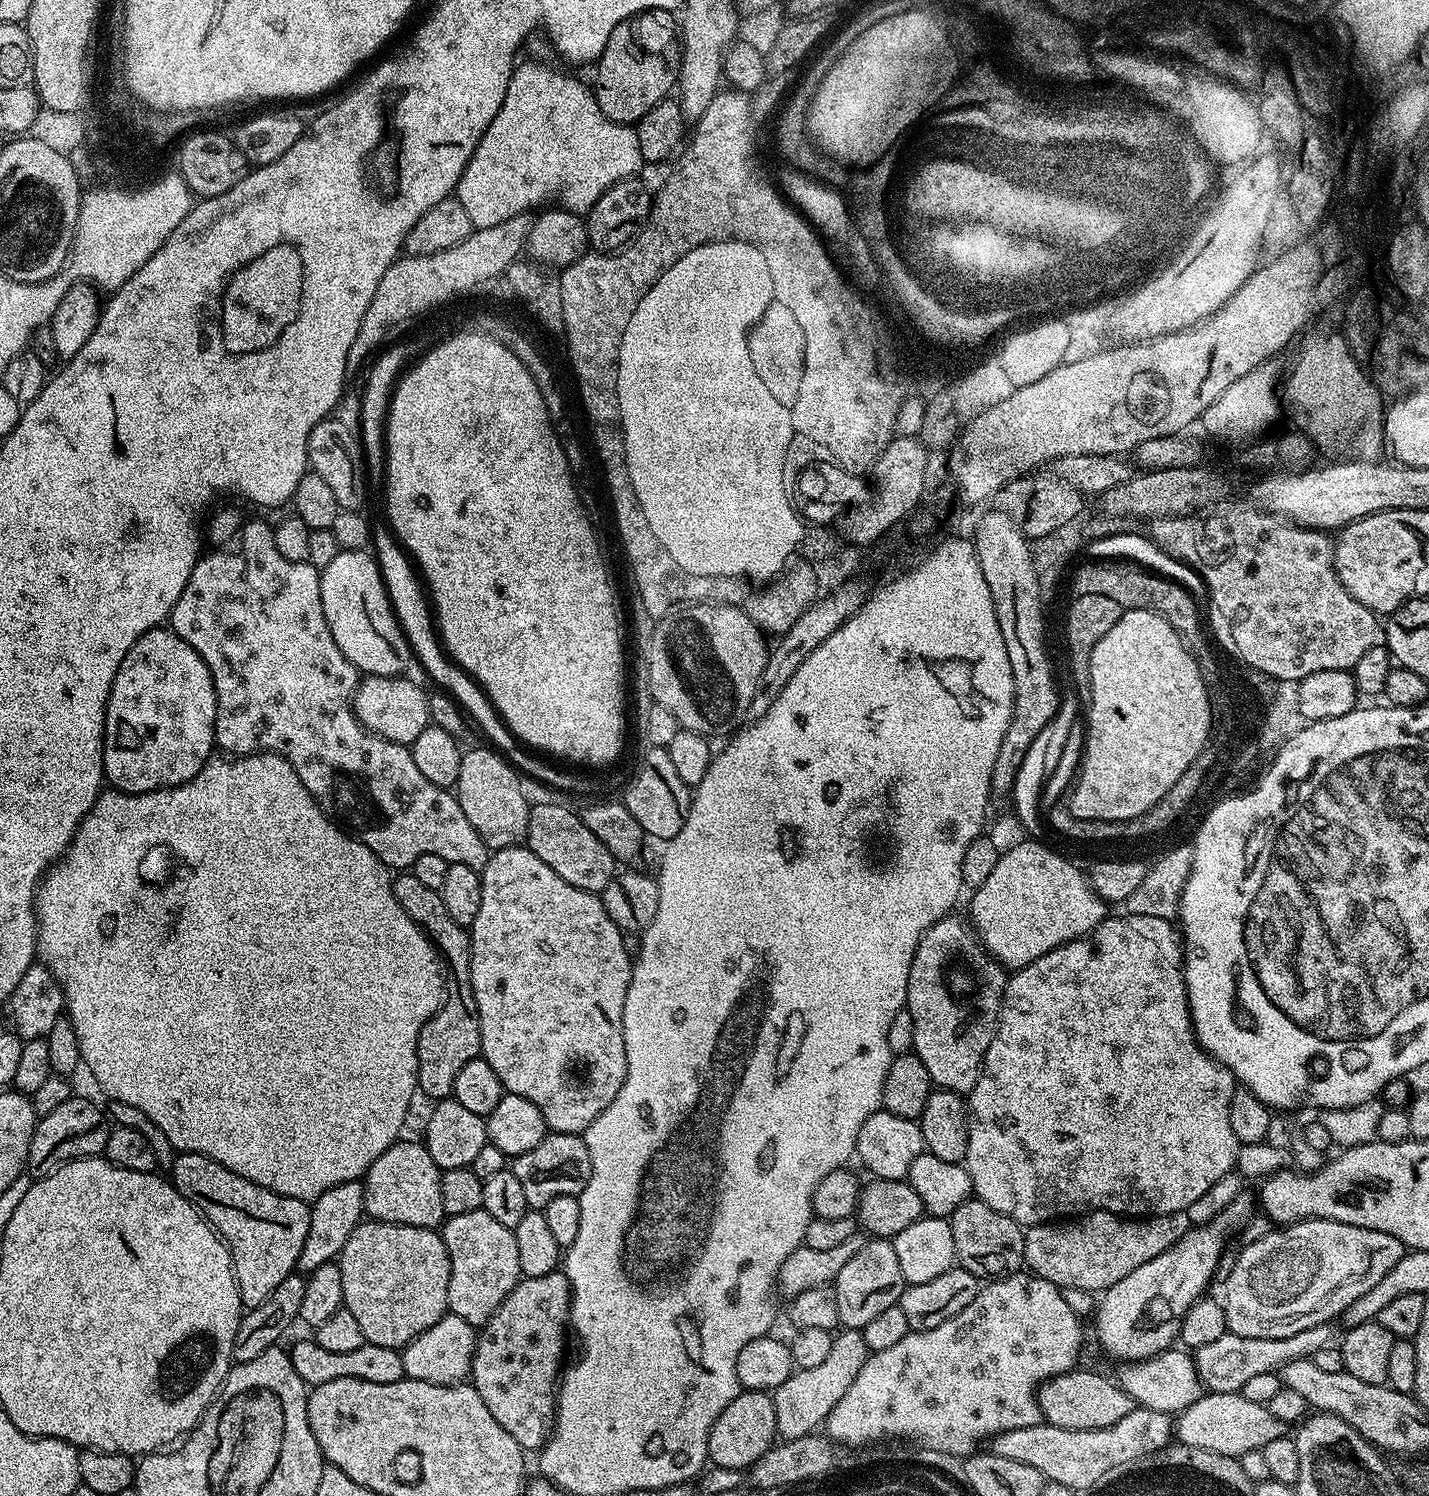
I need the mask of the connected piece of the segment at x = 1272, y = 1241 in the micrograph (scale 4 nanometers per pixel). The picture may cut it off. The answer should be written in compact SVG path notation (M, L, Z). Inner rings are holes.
M1297 1220L1294 1224L1277 1227L1275 1230L1269 1230L1262 1238L1254 1242L1244 1244L1241 1252L1237 1254L1236 1261L1232 1264L1232 1269L1228 1272L1228 1281L1224 1284L1224 1296L1222 1303L1224 1305L1224 1317L1228 1323L1228 1331L1238 1334L1242 1338L1290 1338L1290 1334L1298 1334L1298 1330L1310 1330L1310 1326L1318 1326L1335 1321L1354 1302L1354 1298L1362 1298L1366 1290L1370 1290L1381 1280L1390 1269L1394 1262L1398 1262L1405 1254L1405 1247L1402 1241L1394 1238L1394 1234L1386 1234L1382 1230L1366 1230L1362 1226L1350 1226L1342 1222L1333 1220Z

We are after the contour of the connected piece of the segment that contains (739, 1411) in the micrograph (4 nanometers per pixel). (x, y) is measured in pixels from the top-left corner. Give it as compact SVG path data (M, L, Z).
M741 1390L718 1414L718 1422L710 1430L708 1439L708 1460L715 1467L751 1469L762 1454L766 1454L777 1439L776 1423L774 1422L774 1402L767 1392L749 1392Z

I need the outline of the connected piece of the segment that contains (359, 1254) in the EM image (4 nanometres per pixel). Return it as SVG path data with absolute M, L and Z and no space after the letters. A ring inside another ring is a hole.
M365 1219L352 1231L350 1238L346 1238L338 1263L342 1274L343 1307L354 1314L369 1344L402 1350L415 1336L430 1330L430 1326L448 1312L450 1254L443 1235L437 1229Z

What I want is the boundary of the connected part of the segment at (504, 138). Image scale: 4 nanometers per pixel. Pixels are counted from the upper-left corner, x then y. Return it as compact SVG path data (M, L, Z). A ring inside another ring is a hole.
M517 63L512 70L512 77L506 90L506 98L502 102L498 114L494 114L494 122L490 122L490 126L482 134L482 138L478 142L478 146L474 150L474 154L470 158L466 170L462 174L462 178L456 184L454 196L455 199L462 202L462 210L466 210L466 214L470 214L470 222L472 223L473 229L498 226L498 222L506 222L510 218L514 218L523 212L531 213L533 211L532 208L537 207L536 209L539 209L549 202L555 202L559 207L567 210L567 212L586 214L594 206L594 202L598 202L598 198L602 194L606 194L606 190L610 190L610 186L614 186L620 180L635 177L637 173L639 173L636 171L638 171L644 163L644 158L639 152L638 134L636 133L635 127L627 124L619 124L610 118L606 118L606 114L602 114L593 89L589 87L589 85L587 88L586 85L579 84L579 82L572 77L563 76L562 73L555 72L554 69L547 68L544 64Z

